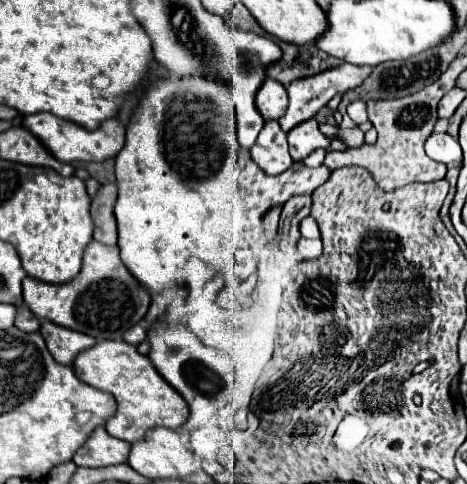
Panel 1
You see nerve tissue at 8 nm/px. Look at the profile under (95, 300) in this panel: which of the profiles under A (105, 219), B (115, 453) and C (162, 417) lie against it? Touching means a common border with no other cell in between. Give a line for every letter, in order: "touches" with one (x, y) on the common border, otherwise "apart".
A: touches (105, 243)
B: apart
C: touches (109, 339)

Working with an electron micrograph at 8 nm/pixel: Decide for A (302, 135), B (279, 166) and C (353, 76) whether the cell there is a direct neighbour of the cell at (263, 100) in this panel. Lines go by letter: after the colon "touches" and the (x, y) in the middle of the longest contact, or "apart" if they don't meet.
A: apart
B: touches (272, 119)
C: touches (287, 103)

